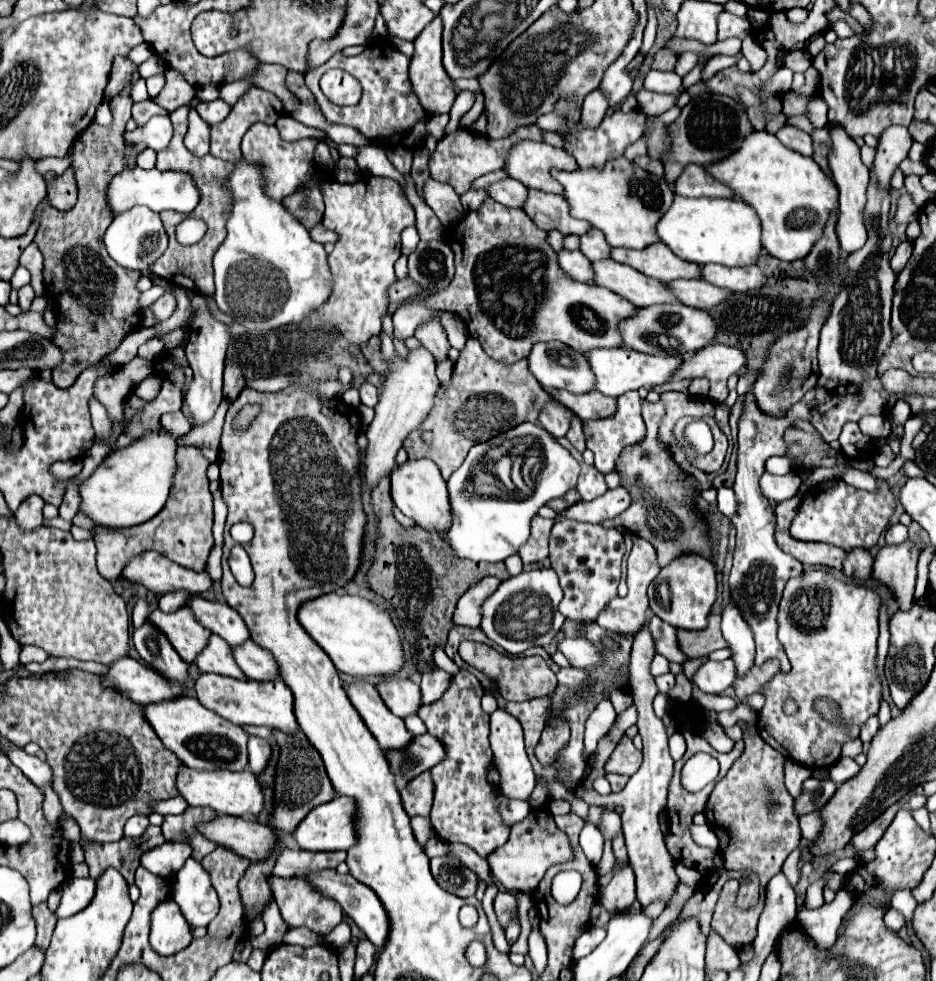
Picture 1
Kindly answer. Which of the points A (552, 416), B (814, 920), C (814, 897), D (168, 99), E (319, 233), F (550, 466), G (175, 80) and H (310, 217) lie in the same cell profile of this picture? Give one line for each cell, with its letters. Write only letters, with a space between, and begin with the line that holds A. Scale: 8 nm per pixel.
A
B
C
D G
E
F
H

